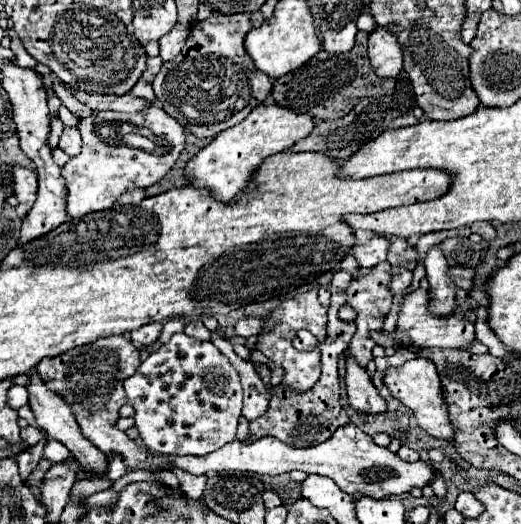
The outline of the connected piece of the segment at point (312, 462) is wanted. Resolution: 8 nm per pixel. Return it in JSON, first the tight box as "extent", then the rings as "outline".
{"extent":[142,423,436,499],"outline":[[[348,423],[344,427],[338,427],[332,437],[320,445],[310,445],[310,447],[294,447],[288,443],[282,443],[280,439],[274,437],[260,437],[252,443],[244,443],[234,439],[232,443],[208,453],[208,455],[152,455],[146,453],[142,469],[156,467],[164,469],[164,459],[170,459],[172,465],[176,465],[182,471],[188,471],[192,475],[206,475],[208,471],[252,471],[258,475],[280,475],[288,473],[294,469],[300,469],[304,473],[316,473],[316,475],[326,475],[336,481],[336,485],[346,491],[348,495],[366,495],[372,499],[388,499],[388,497],[398,497],[412,487],[424,487],[430,485],[432,475],[436,473],[434,467],[430,467],[424,461],[416,463],[406,463],[396,457],[396,453],[388,451],[386,447],[378,447],[370,435],[366,435],[358,425]]]}

